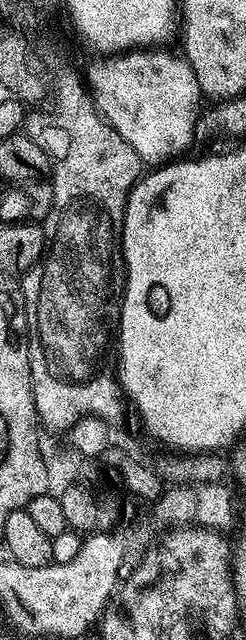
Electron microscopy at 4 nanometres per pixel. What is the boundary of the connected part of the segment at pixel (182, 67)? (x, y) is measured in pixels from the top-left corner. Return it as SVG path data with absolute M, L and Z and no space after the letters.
M141 48L102 62L89 78L87 74L93 104L109 126L131 144L142 163L156 168L188 155L185 153L197 134L197 113L203 95L184 57L176 58L165 48Z

